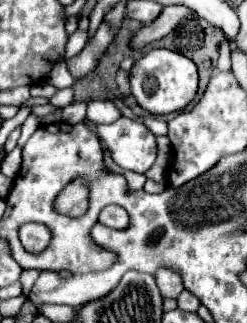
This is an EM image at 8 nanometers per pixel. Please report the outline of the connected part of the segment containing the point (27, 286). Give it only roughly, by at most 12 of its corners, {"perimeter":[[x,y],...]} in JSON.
{"perimeter":[[23,270],[19,282],[23,284],[23,294],[29,294],[41,270]]}

